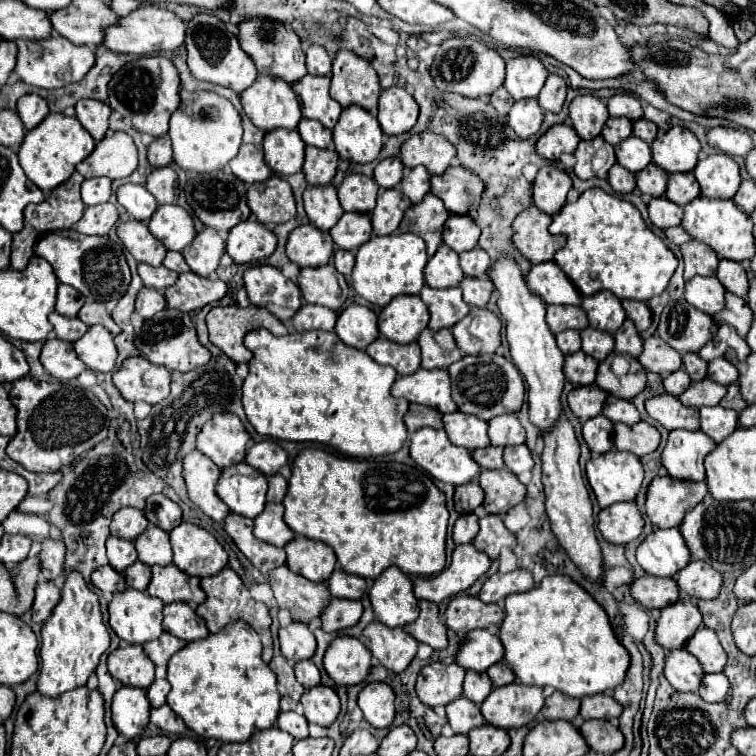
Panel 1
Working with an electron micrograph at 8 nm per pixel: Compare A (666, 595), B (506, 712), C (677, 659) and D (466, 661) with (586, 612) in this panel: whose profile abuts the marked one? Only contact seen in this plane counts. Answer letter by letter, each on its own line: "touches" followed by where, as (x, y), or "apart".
A: apart
B: touches (529, 685)
C: apart
D: touches (502, 646)

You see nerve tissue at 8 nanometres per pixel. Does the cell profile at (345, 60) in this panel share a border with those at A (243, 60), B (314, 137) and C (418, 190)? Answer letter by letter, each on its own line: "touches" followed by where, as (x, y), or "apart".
A: apart
B: apart
C: apart

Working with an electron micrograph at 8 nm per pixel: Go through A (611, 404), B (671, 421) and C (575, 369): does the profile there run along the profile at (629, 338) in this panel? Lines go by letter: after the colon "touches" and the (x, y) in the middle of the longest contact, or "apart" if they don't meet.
A: apart
B: apart
C: apart

